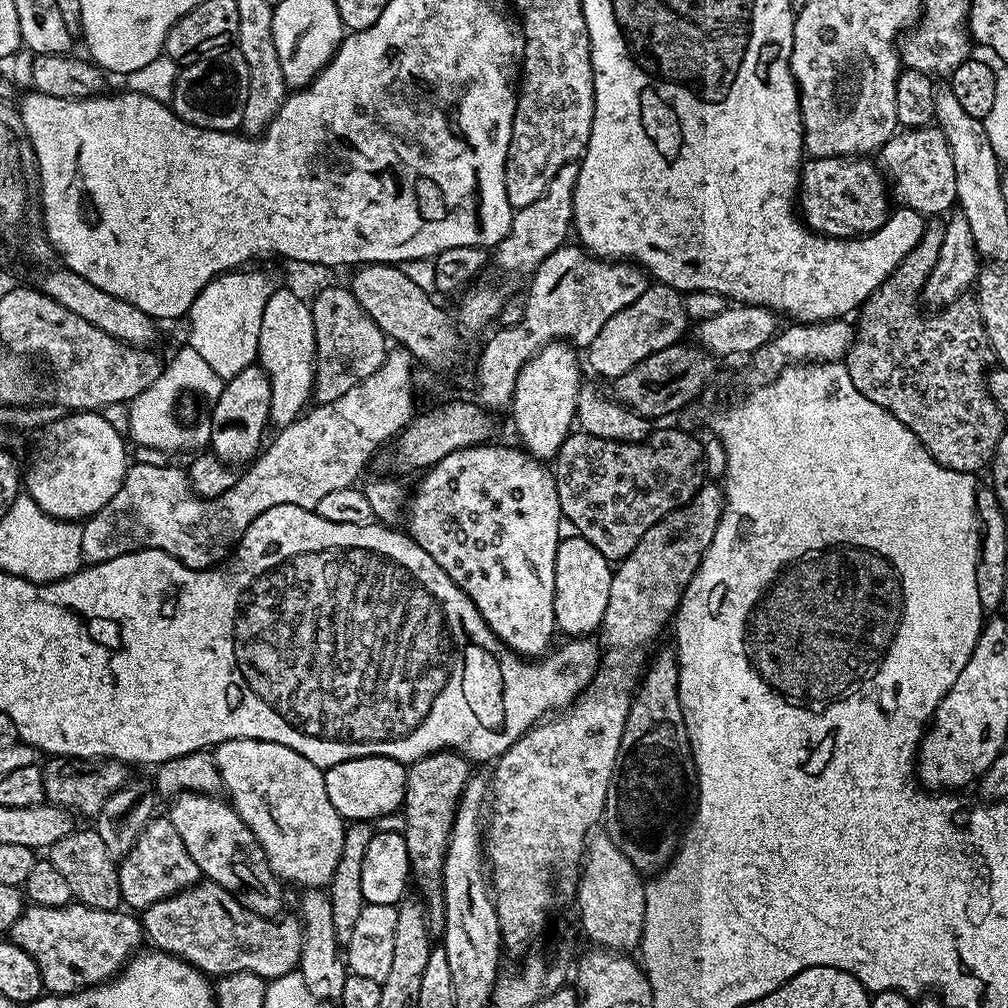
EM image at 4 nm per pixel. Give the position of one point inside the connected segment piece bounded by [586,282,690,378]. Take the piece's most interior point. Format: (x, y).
(656, 320)

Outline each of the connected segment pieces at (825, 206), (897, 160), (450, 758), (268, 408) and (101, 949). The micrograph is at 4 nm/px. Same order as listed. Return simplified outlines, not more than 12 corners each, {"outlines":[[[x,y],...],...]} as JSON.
{"outlines":[[[805,159],[798,212],[844,238],[887,222],[890,192],[868,160]],[[940,127],[905,128],[878,150],[895,199],[925,217],[956,204]],[[445,750],[407,765],[411,879],[444,934],[444,863],[474,769]],[[259,366],[224,381],[211,408],[210,451],[247,465],[273,415]],[[32,904],[10,939],[49,993],[112,979],[141,947],[128,910]]]}

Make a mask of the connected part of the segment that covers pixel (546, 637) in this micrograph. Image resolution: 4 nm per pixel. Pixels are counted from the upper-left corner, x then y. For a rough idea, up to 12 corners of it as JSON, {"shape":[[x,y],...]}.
{"shape":[[454,450],[406,531],[525,658],[558,632],[556,478]]}

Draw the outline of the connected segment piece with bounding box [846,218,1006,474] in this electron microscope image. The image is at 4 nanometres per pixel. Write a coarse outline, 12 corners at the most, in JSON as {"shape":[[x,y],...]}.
{"shape":[[932,218],[859,309],[850,382],[938,463],[979,473],[1006,434],[965,294],[916,309]]}

